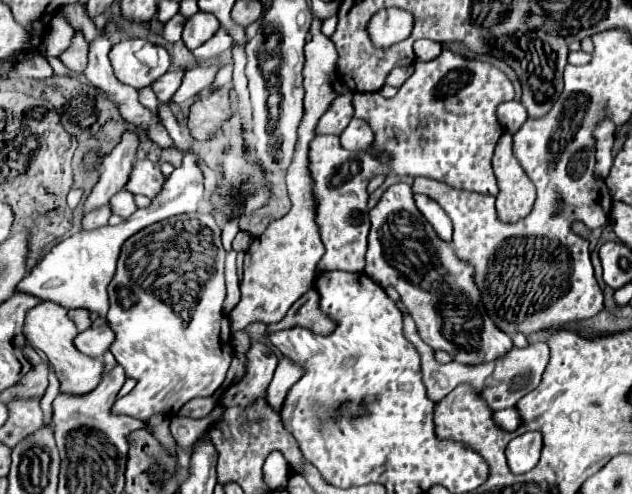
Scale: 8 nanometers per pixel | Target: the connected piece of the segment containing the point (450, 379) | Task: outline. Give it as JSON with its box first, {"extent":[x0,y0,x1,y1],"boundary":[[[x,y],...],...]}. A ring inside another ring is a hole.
{"extent":[403,315,473,401],"boundary":[[[405,315],[405,327],[403,329],[405,329],[405,337],[409,337],[409,341],[417,347],[417,351],[421,355],[423,383],[427,387],[429,399],[439,401],[445,395],[449,395],[457,385],[471,383],[473,365],[465,365],[465,363],[457,363],[457,361],[451,361],[447,365],[439,363],[435,359],[435,349],[421,341],[421,337],[417,333],[417,325],[409,315]]]}

